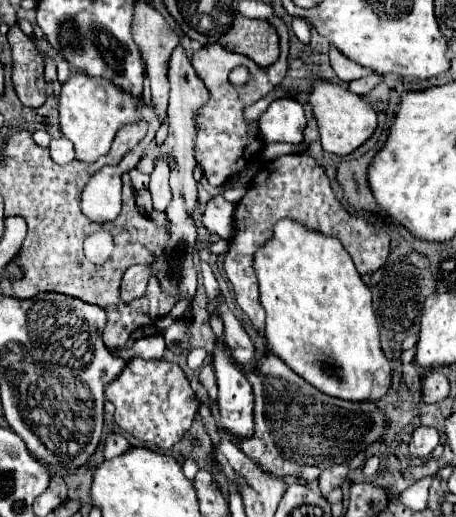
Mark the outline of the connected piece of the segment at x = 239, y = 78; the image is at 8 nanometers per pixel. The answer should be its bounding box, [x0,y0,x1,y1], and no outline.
[229,66,250,87]

